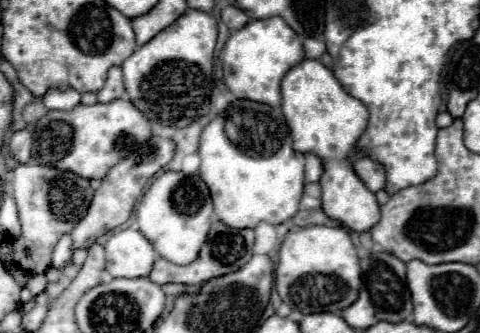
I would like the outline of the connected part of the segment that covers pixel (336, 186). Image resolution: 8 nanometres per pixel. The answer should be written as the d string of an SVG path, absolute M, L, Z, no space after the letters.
M304 59L282 79L282 113L290 125L294 151L314 153L322 159L324 173L320 177L320 189L324 213L352 231L368 231L380 219L380 205L362 179L354 175L350 161L356 141L368 125L368 109L364 103L350 97L334 73L320 61Z

